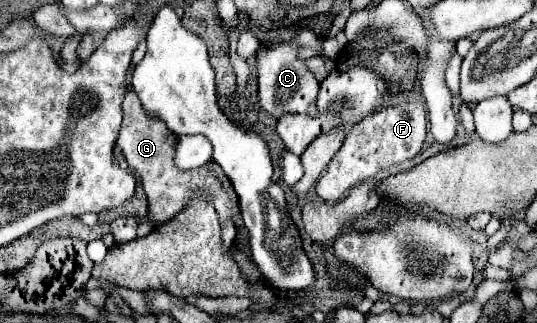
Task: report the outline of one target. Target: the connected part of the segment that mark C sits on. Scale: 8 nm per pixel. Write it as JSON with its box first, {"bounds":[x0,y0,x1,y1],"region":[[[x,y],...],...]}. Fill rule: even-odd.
{"bounds":[256,43,318,117],"region":[[[268,43],[262,45],[256,55],[258,67],[258,103],[264,111],[274,117],[286,113],[306,113],[308,105],[316,101],[318,81],[314,73],[306,67],[302,59],[298,59],[298,47],[292,43]]]}

